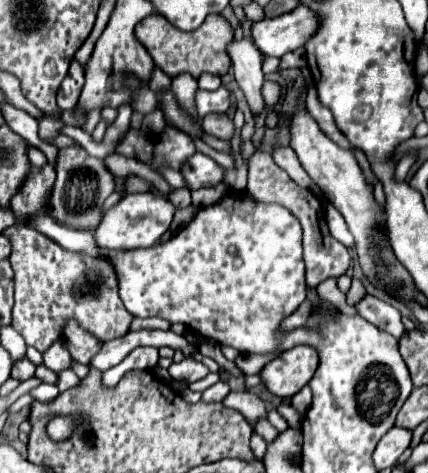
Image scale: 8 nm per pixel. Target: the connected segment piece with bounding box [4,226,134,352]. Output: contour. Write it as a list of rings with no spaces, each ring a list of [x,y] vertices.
[[[30,226],[6,228],[4,234],[12,242],[10,264],[16,282],[12,328],[28,346],[44,352],[56,340],[56,328],[62,326],[64,318],[76,318],[82,328],[102,342],[124,336],[130,330],[134,316],[124,308],[118,296],[116,274],[108,262],[72,254]]]

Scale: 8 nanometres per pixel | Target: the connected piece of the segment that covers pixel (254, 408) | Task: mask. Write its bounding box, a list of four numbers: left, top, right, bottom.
[222,390,266,424]

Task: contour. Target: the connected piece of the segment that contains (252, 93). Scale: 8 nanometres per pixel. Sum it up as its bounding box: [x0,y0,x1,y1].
[228,40,264,118]

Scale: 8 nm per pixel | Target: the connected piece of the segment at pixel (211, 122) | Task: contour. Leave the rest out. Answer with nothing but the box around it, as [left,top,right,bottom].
[202,114,236,140]

